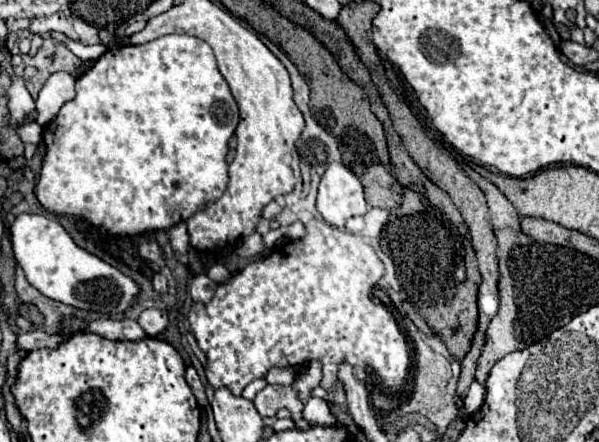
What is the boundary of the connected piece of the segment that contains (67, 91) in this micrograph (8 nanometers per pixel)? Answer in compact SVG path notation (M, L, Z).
M67 72L51 74L37 98L37 124L47 126L65 102L75 98L75 80Z

